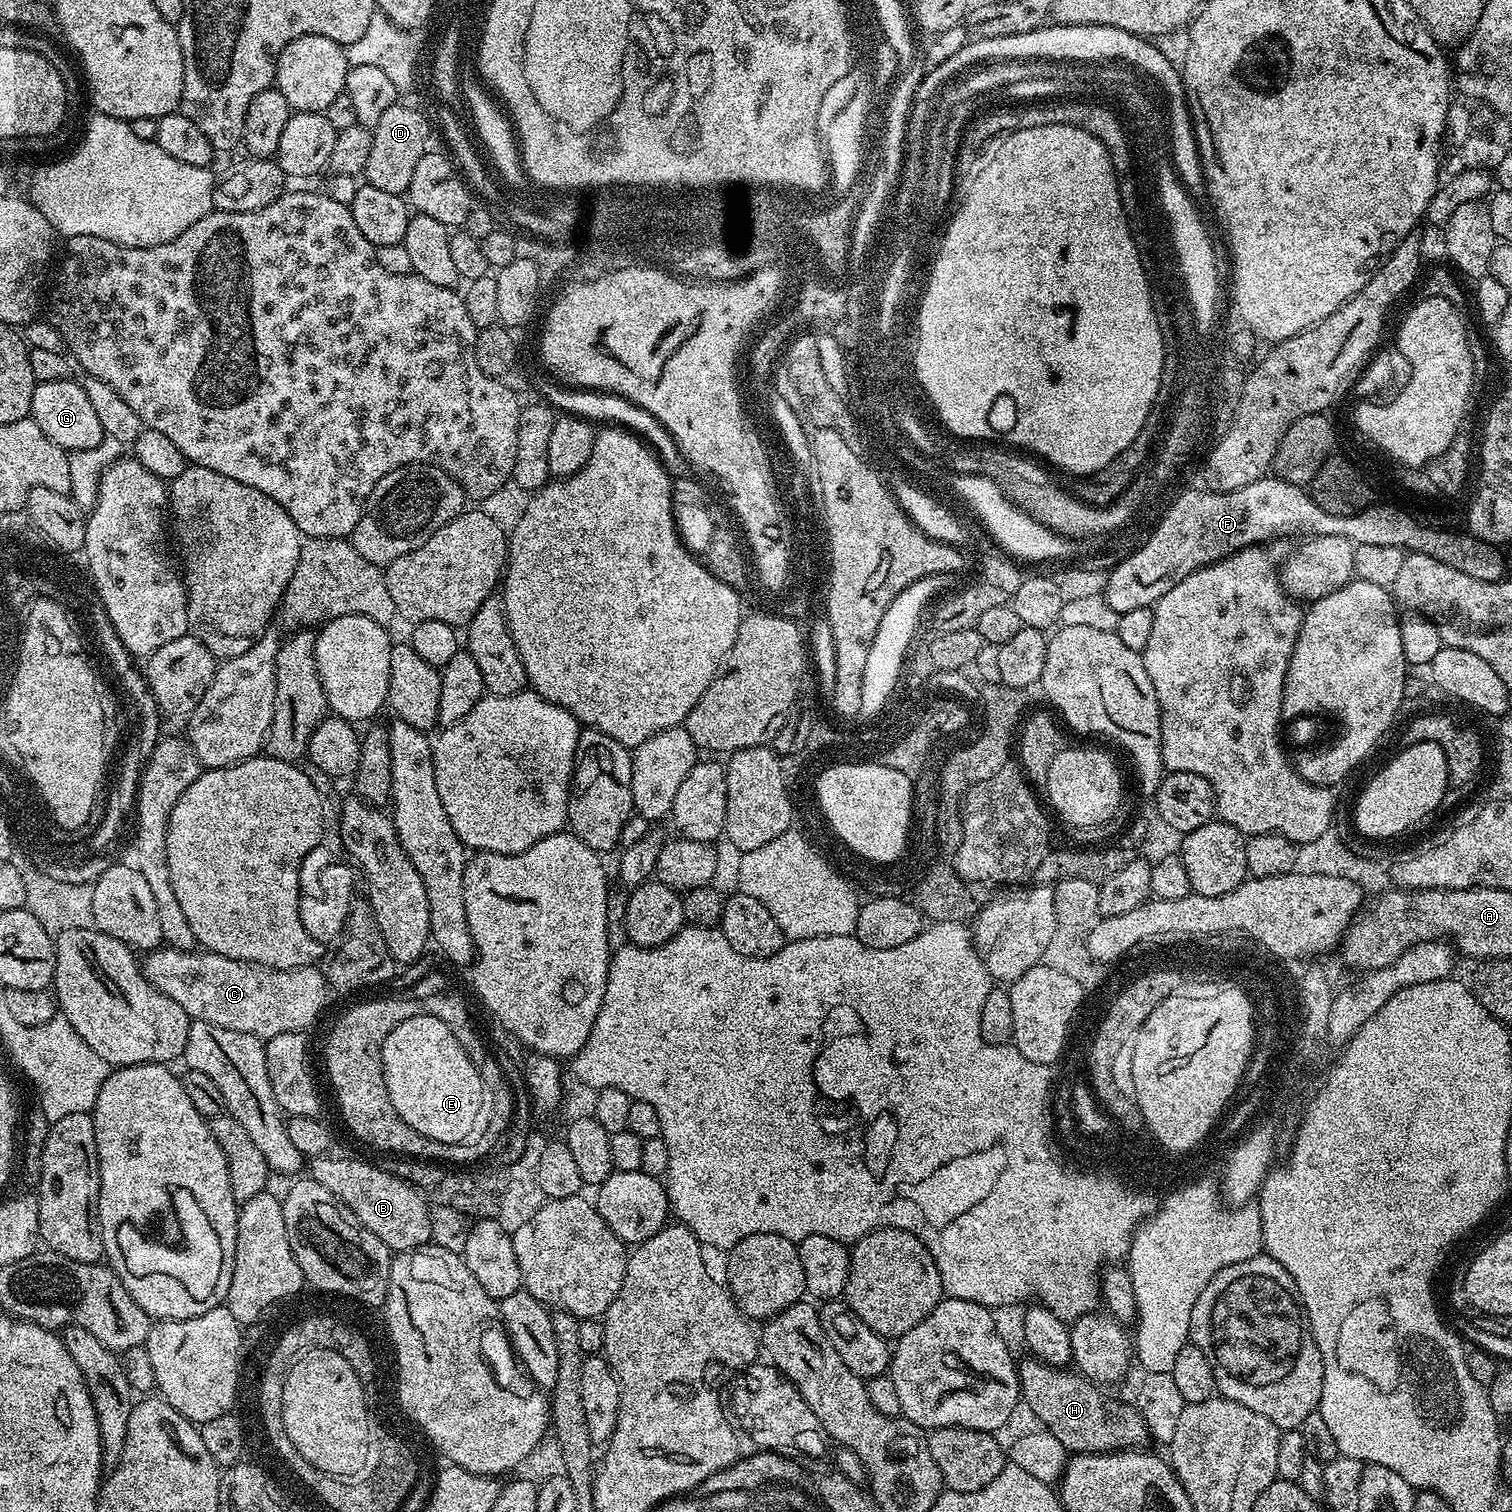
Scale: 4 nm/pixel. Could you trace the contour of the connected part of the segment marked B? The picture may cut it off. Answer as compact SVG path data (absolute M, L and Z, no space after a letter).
M325 1154L311 1161L310 1178L325 1190L330 1190L338 1202L342 1202L370 1230L378 1234L382 1242L393 1253L409 1252L411 1248L425 1247L432 1236L432 1219L429 1203L420 1196L412 1184L400 1176L371 1164L368 1160L355 1160L352 1156Z

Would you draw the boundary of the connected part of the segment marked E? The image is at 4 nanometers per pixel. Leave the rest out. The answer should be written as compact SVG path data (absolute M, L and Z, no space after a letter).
M415 1016L394 1026L382 1046L379 1063L390 1102L406 1126L418 1130L421 1138L437 1144L462 1144L471 1137L468 1135L480 1116L480 1107L486 1104L484 1081L468 1057L468 1052L462 1050L458 1038L454 1038L446 1022L442 1022L439 1016Z

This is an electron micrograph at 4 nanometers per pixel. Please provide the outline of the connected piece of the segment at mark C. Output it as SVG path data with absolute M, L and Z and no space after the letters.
M159 946L143 957L142 967L145 978L162 994L174 998L182 1010L192 1020L210 1022L214 1026L222 1026L226 1030L238 1030L242 1034L257 1036L267 1042L274 1034L287 1032L304 1032L320 1016L324 1003L328 1000L330 989L319 967L291 968L262 968L259 964L247 964L234 958L226 958L217 952L193 950L183 952L177 948Z

